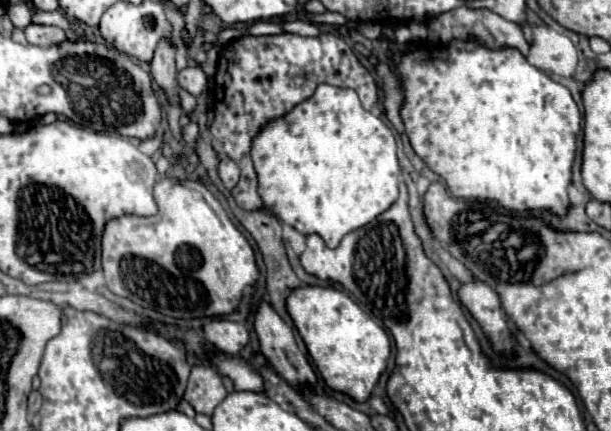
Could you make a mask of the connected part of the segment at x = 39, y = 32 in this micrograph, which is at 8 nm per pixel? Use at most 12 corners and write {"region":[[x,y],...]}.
{"region":[[35,25],[25,29],[27,41],[53,47],[67,39],[59,27]]}

